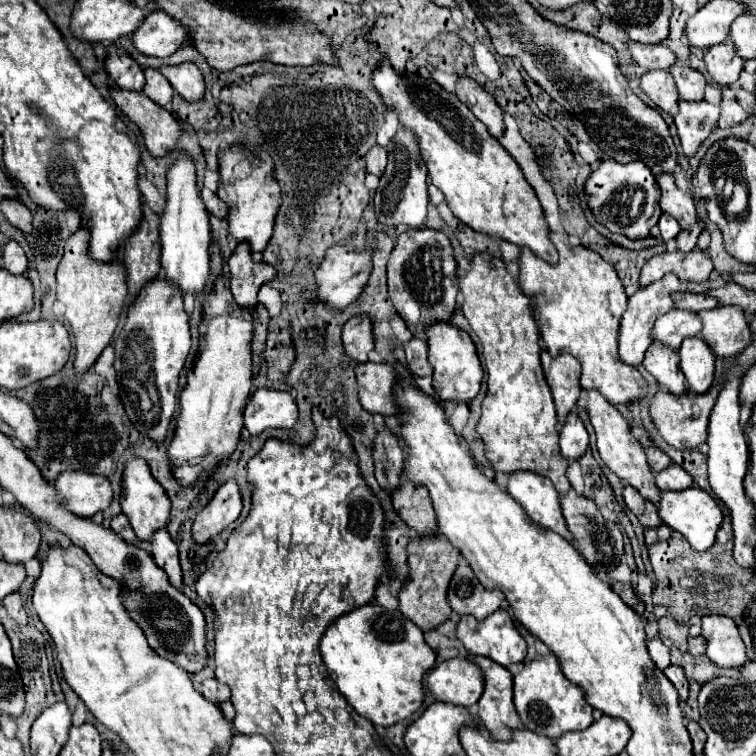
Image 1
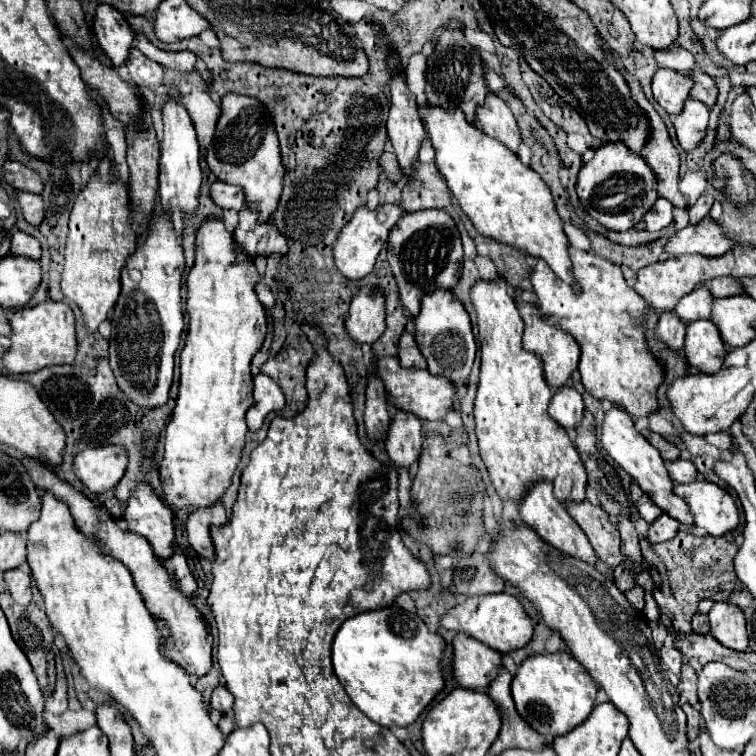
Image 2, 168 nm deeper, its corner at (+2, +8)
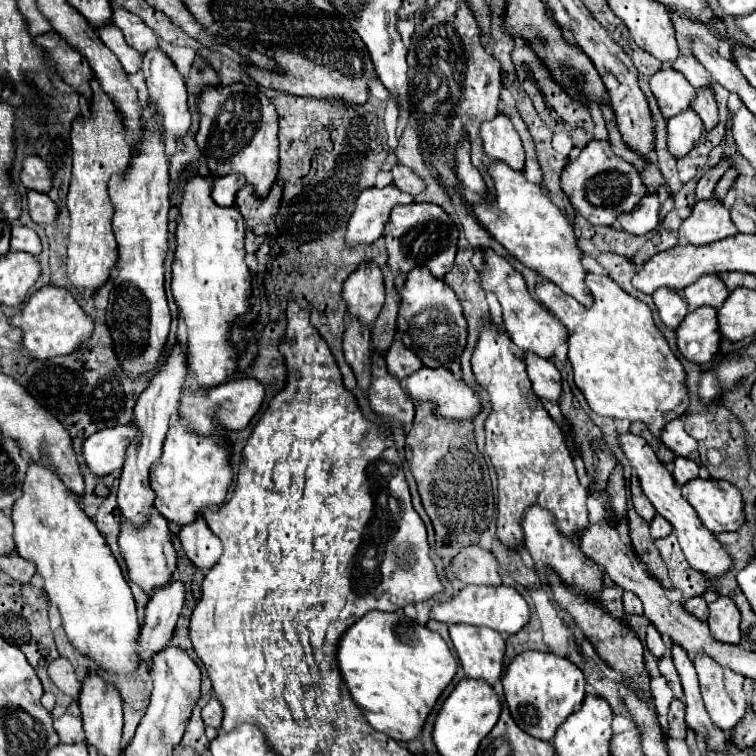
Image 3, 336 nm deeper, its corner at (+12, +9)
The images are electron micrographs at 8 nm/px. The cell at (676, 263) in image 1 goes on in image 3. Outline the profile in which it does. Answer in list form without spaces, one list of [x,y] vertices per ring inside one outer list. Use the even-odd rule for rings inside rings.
[[[716,197],[698,201],[692,215],[680,227],[680,239],[692,245],[706,245],[736,233],[738,229],[730,217],[730,211]]]

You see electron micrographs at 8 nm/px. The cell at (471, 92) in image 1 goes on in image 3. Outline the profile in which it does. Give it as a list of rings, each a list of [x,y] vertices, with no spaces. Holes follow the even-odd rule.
[[[496,115],[492,121],[486,121],[480,127],[484,139],[484,151],[490,161],[502,161],[516,171],[524,171],[524,147],[520,135],[506,115]]]

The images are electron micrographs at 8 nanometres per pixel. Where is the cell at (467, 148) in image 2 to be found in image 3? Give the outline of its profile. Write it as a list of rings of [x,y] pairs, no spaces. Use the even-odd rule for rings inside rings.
[[[468,139],[460,143],[456,149],[456,171],[460,177],[460,193],[466,203],[472,205],[476,219],[480,225],[522,265],[540,273],[554,285],[558,285],[564,293],[578,299],[582,305],[590,307],[594,303],[592,293],[584,283],[586,269],[582,265],[582,251],[578,249],[578,237],[574,235],[574,227],[568,217],[542,193],[542,187],[530,183],[522,173],[510,169],[506,163],[490,163],[488,173],[494,179],[496,199],[486,199],[486,185],[478,169],[470,163],[470,145]]]

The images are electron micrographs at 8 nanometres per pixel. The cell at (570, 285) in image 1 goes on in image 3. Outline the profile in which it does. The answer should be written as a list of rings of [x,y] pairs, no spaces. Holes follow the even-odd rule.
[[[586,275],[594,293],[594,305],[584,307],[554,283],[538,283],[538,299],[568,329],[568,359],[574,369],[574,383],[586,397],[590,409],[612,419],[642,421],[660,439],[664,427],[682,417],[690,395],[686,371],[672,353],[666,337],[658,331],[652,311],[642,301],[622,291],[610,277]]]

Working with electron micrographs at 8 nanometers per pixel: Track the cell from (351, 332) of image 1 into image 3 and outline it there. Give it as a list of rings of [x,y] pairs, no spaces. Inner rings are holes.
[[[372,261],[360,263],[360,267],[344,281],[342,295],[348,313],[364,325],[372,325],[384,305],[384,277],[380,267]]]

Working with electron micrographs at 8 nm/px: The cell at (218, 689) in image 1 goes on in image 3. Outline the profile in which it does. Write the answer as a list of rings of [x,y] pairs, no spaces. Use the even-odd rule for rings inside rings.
[[[210,699],[208,701],[208,705],[202,709],[202,719],[204,719],[204,723],[206,725],[210,725],[210,727],[214,727],[214,729],[220,729],[220,725],[222,725],[222,705],[220,705],[220,701],[218,699]]]

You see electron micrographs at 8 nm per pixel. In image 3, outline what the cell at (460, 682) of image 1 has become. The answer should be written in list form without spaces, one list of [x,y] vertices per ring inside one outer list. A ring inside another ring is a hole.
[[[450,625],[448,631],[466,677],[486,679],[494,685],[504,667],[506,639],[490,627]]]

